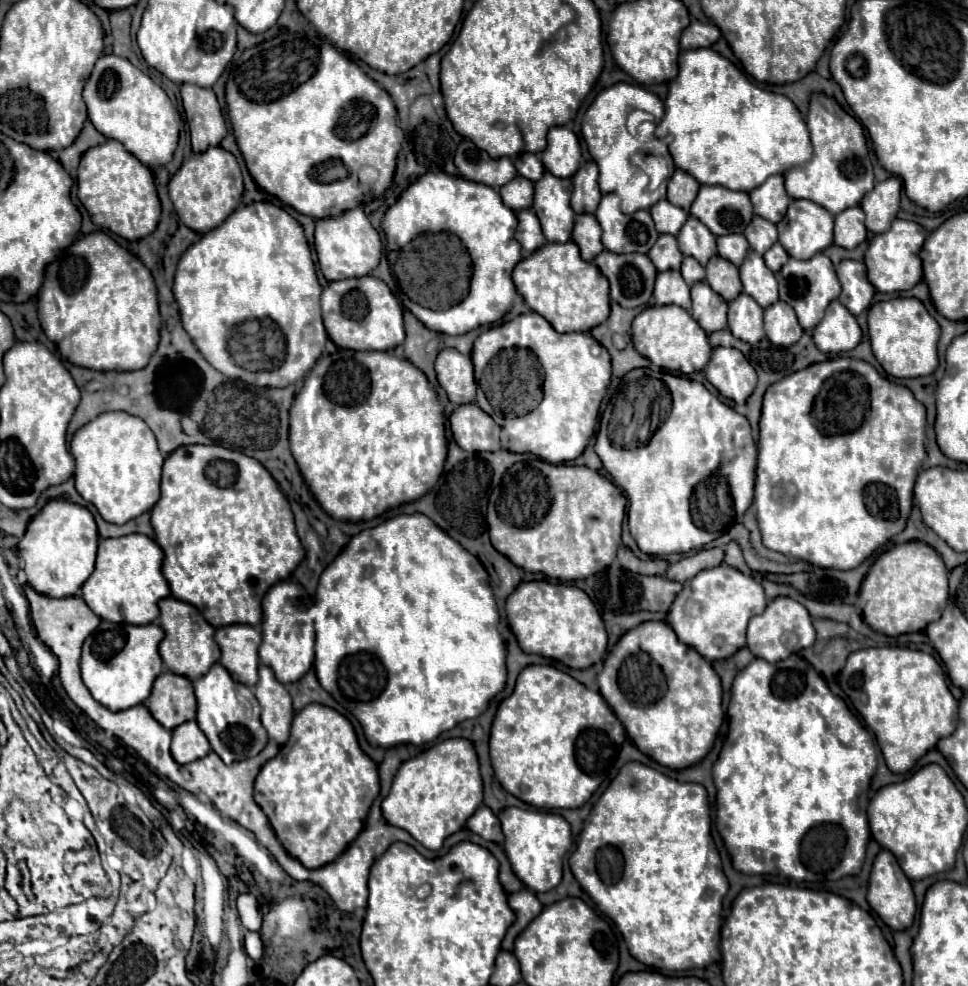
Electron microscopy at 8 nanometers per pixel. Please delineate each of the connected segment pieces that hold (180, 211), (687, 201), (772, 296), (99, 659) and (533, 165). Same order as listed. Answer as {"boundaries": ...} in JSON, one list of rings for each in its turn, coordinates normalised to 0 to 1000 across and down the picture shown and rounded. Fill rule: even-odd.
{"boundaries":[[[[228,148],[216,150],[208,156],[197,156],[175,185],[175,199],[185,223],[206,237],[224,231],[245,211],[245,207],[249,205],[249,197],[251,183],[247,166],[243,158]]],[[[697,172],[697,176],[689,187],[689,203],[712,215],[716,201],[720,199],[720,193],[722,193],[722,185],[716,178],[708,176],[706,172]]],[[[774,254],[770,266],[763,270],[763,276],[768,286],[768,296],[774,298],[786,312],[796,310],[799,306],[805,304],[801,278],[790,270],[790,264],[782,256]]],[[[106,629],[88,649],[84,663],[84,688],[94,706],[115,722],[148,714],[156,704],[160,688],[170,680],[162,661],[168,645],[170,641],[164,633],[137,635]]],[[[540,156],[538,160],[532,162],[532,168],[534,168],[534,174],[540,181],[546,181],[549,185],[555,185],[555,181],[559,181],[559,176],[563,174],[555,156]]]]}

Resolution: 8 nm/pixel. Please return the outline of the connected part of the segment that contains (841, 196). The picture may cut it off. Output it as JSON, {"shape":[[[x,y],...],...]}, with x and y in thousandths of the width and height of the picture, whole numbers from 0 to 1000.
{"shape":[[[840,95],[834,116],[834,130],[838,134],[840,160],[811,176],[813,197],[821,203],[838,203],[861,219],[879,209],[887,209],[892,197],[904,187],[889,126],[881,118],[873,116],[873,112],[861,99],[852,95]]]}

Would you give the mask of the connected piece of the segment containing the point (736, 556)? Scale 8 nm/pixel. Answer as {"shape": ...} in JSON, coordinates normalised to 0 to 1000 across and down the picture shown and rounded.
{"shape":[[[753,550],[749,554],[749,568],[747,570],[757,574],[757,576],[761,576],[761,578],[765,578],[765,580],[770,580],[770,568],[768,568],[765,556],[759,550]]]}

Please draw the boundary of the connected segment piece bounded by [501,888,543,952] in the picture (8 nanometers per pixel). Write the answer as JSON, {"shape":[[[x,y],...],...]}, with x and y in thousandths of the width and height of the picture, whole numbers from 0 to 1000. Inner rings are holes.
{"shape":[[[540,901],[540,903],[534,905],[534,907],[526,907],[526,919],[528,919],[528,923],[532,925],[532,937],[526,941],[526,947],[522,947],[518,961],[528,966],[532,951],[542,943],[542,939],[544,939],[553,929],[557,929],[557,925],[561,923],[561,917],[555,913],[555,909],[553,909],[549,903]]]}

